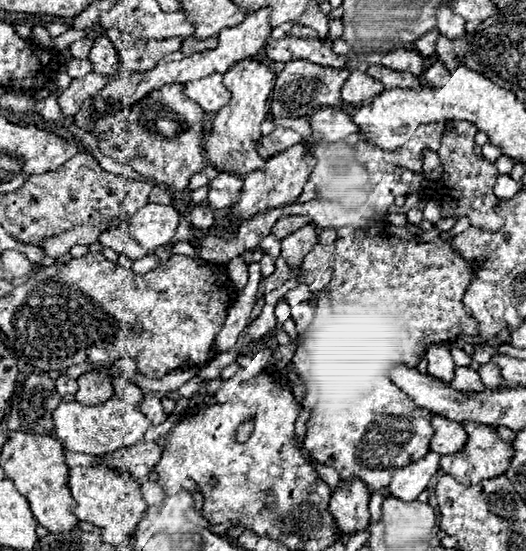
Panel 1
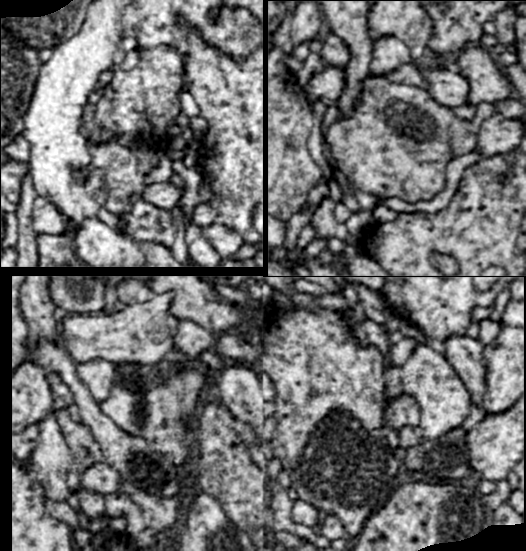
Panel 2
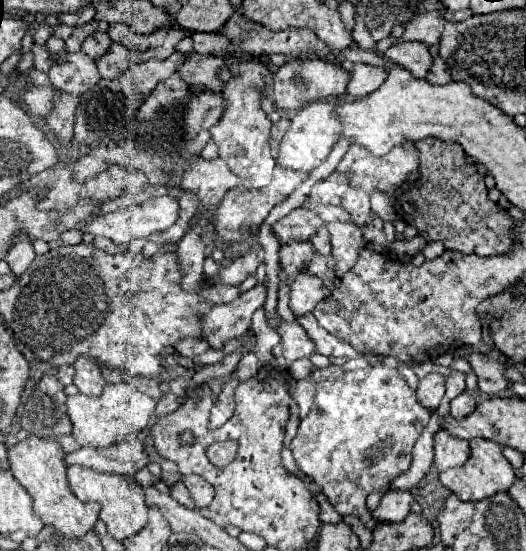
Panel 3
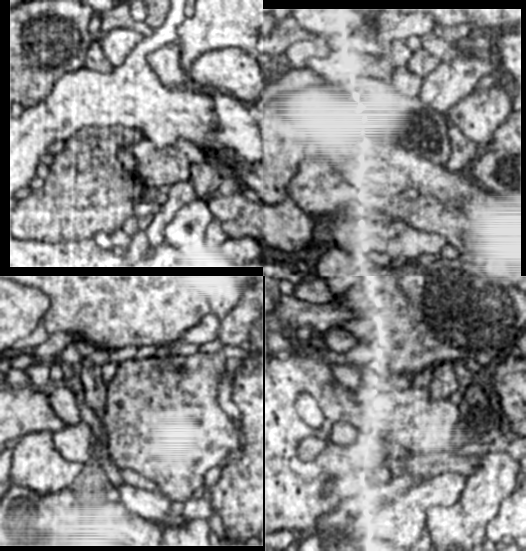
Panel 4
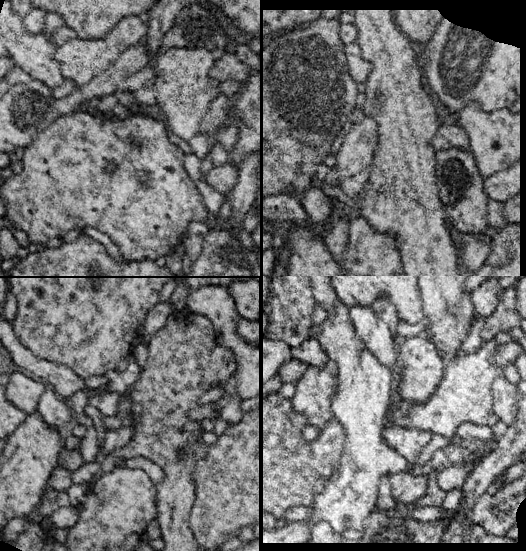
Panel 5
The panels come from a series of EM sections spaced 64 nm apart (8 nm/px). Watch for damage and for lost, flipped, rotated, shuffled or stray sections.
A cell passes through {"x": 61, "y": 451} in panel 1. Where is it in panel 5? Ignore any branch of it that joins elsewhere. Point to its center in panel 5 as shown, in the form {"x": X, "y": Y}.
{"x": 91, "y": 7}

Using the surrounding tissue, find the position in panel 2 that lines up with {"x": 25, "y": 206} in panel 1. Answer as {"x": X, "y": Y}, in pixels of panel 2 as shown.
{"x": 257, "y": 520}

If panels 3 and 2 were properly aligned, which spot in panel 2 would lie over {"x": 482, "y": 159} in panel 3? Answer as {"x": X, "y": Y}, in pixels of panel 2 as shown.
{"x": 94, "y": 84}

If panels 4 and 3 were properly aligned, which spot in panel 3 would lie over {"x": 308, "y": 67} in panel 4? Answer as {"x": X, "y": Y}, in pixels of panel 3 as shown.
{"x": 212, "y": 64}

